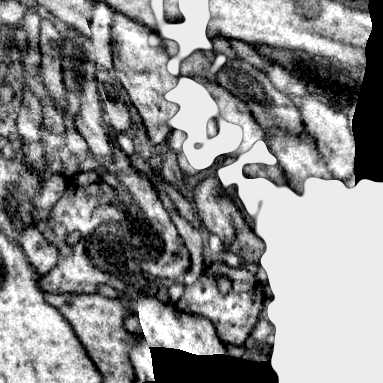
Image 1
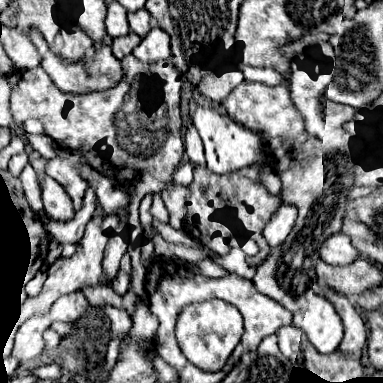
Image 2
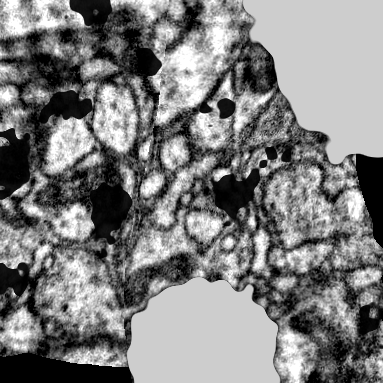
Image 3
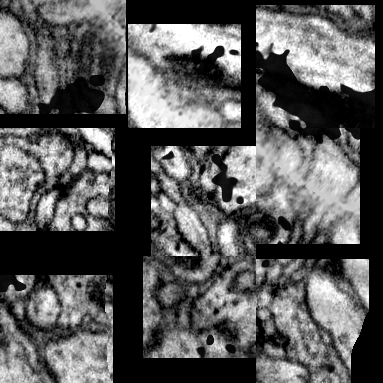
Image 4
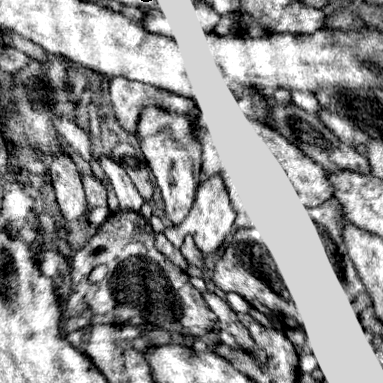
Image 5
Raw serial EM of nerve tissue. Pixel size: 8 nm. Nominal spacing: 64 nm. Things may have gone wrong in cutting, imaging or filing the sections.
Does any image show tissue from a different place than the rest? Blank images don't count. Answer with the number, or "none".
2

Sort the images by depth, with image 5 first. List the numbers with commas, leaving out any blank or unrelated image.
5, 1, 4, 3

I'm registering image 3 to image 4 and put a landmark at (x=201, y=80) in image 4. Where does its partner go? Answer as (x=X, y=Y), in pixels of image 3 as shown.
(x=112, y=32)

